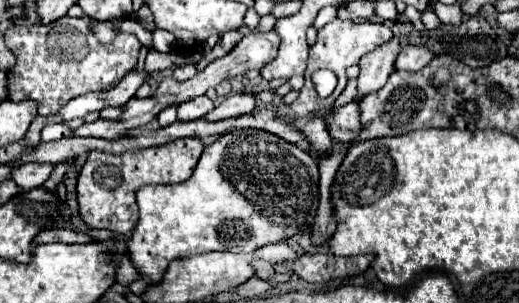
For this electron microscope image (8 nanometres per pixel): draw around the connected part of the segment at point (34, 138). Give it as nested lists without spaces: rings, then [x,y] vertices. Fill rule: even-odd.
[[[38,116],[34,120],[34,124],[30,126],[30,130],[28,130],[28,134],[26,134],[26,138],[24,138],[28,146],[38,146],[38,144],[40,144],[40,133],[42,128],[40,126],[39,119],[45,119],[45,118]]]

